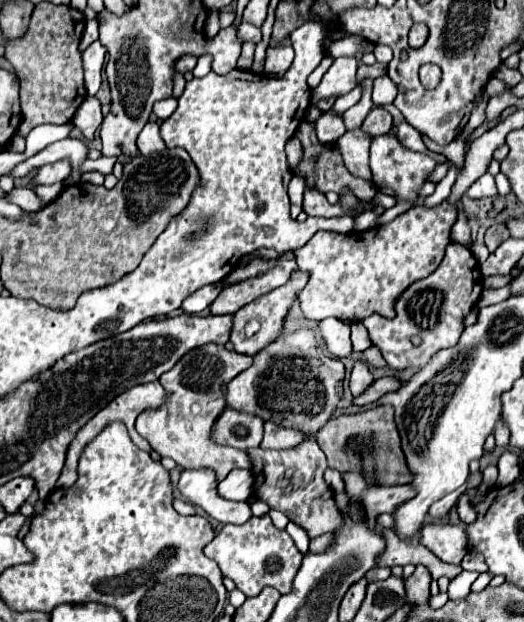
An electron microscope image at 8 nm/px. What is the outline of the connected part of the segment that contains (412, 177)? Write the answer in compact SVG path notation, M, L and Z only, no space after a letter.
M380 135L372 139L370 167L374 173L376 187L382 187L382 185L392 187L398 193L396 199L402 201L402 199L418 199L416 191L426 183L426 177L434 171L436 161L424 153L409 150L392 135Z

